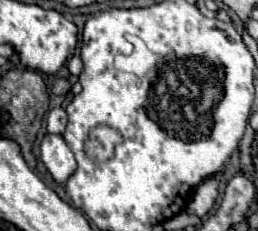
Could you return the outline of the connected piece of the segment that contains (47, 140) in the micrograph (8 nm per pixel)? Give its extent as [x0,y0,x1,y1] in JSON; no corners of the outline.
[40,135,76,183]

